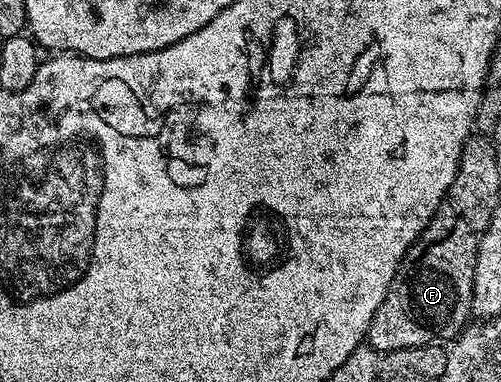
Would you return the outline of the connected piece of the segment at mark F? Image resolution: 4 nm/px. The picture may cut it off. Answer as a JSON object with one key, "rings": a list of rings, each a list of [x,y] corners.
{"rings":[[[441,208],[397,267],[386,299],[382,299],[382,307],[374,311],[367,344],[378,354],[387,355],[410,347],[448,343],[459,337],[473,316],[477,244],[474,230],[451,208]]]}

